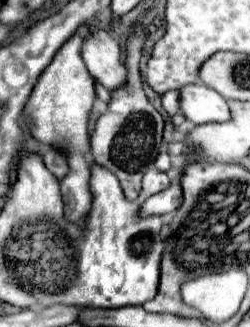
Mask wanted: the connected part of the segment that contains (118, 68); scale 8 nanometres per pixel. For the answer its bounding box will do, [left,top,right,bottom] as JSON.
[83,32,127,92]

